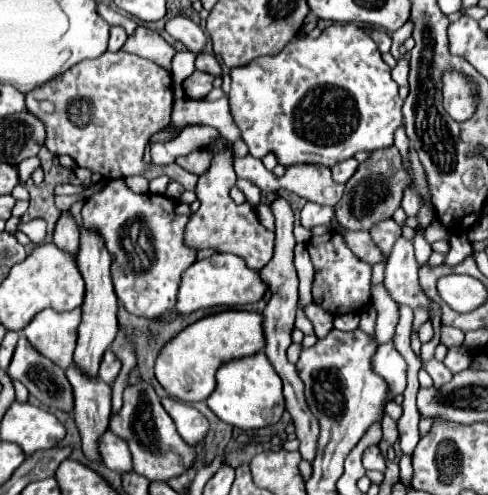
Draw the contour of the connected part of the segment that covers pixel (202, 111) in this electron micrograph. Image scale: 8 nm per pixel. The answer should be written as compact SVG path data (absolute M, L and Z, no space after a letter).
M229 74L222 77L222 90L224 91L224 97L218 99L218 101L196 101L196 99L188 99L188 97L182 97L174 103L172 107L170 125L176 129L176 135L178 135L186 125L192 125L192 123L206 123L214 129L220 131L220 135L228 141L232 141L233 153L235 158L239 158L239 152L248 152L248 147L241 139L236 125L232 123L230 119L230 113L228 113L228 95L230 92L231 79Z

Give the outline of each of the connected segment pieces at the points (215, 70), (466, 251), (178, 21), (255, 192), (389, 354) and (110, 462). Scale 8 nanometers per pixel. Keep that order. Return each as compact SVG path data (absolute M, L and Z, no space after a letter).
M200 53L196 55L196 63L194 67L198 71L204 71L204 73L210 73L210 75L220 75L220 63L216 61L216 57L212 53Z
M456 235L456 237L450 237L450 253L446 255L446 265L456 265L460 261L464 261L468 255L472 255L472 245L468 241L468 237L462 237L462 235Z
M178 15L178 17L170 19L170 21L166 23L166 31L168 31L174 39L182 41L182 43L184 43L190 51L194 51L194 53L200 53L200 51L204 51L204 47L206 47L206 35L204 35L204 31L202 31L192 19L188 19L188 17Z
M238 179L238 181L236 181L236 187L246 195L246 201L248 201L248 203L252 203L254 207L260 203L262 193L260 193L260 189L258 189L254 183L250 183L250 181L246 181L246 179Z
M384 343L378 347L376 355L374 355L374 371L382 377L386 377L386 381L390 383L390 395L388 401L394 399L398 393L404 391L406 387L406 361L404 357L396 351L394 343Z
M106 429L100 435L98 441L98 453L100 453L100 461L108 467L114 469L118 473L126 473L132 471L132 457L128 453L128 445L124 439L116 437L110 429Z

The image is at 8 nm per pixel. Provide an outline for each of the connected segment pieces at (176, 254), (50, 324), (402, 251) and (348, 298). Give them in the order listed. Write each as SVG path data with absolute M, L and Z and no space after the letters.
M110 179L106 183L106 187L100 193L92 195L82 207L82 227L98 233L104 239L104 245L106 245L108 253L112 255L114 293L116 293L118 301L126 307L126 311L132 315L154 319L154 317L168 313L176 305L180 275L196 259L196 251L188 249L184 245L184 227L188 223L188 217L176 215L174 205L176 205L174 201L170 201L162 195L152 195L152 193L138 195L138 193L134 193L126 185L124 179Z
M44 309L32 319L28 329L24 329L24 335L44 357L52 359L62 369L68 369L76 349L78 325L80 309L68 313Z
M400 237L392 247L386 261L384 285L398 305L408 305L410 309L424 307L430 313L430 299L418 287L418 261L414 257L414 245L406 237Z
M330 231L320 237L312 237L308 243L308 253L314 263L314 283L312 283L312 295L314 303L324 307L330 313L348 313L348 311L360 311L370 303L370 275L372 267L364 261L360 261L342 241L342 237L336 231Z

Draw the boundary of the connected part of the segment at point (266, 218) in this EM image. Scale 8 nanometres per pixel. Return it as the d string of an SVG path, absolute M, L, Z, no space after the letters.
M260 203L260 205L256 207L256 211L258 211L258 217L260 217L260 223L262 223L268 231L274 231L274 217L272 217L270 207L268 207L266 203Z

